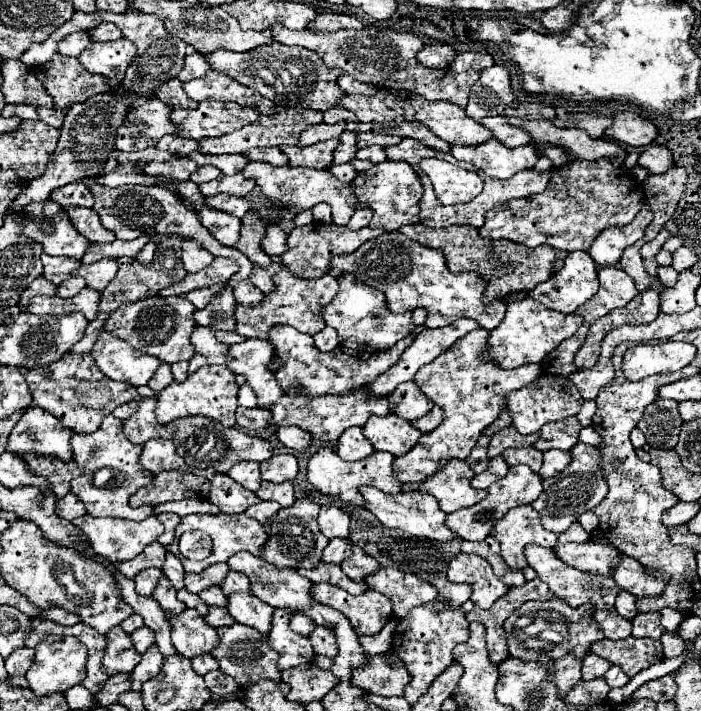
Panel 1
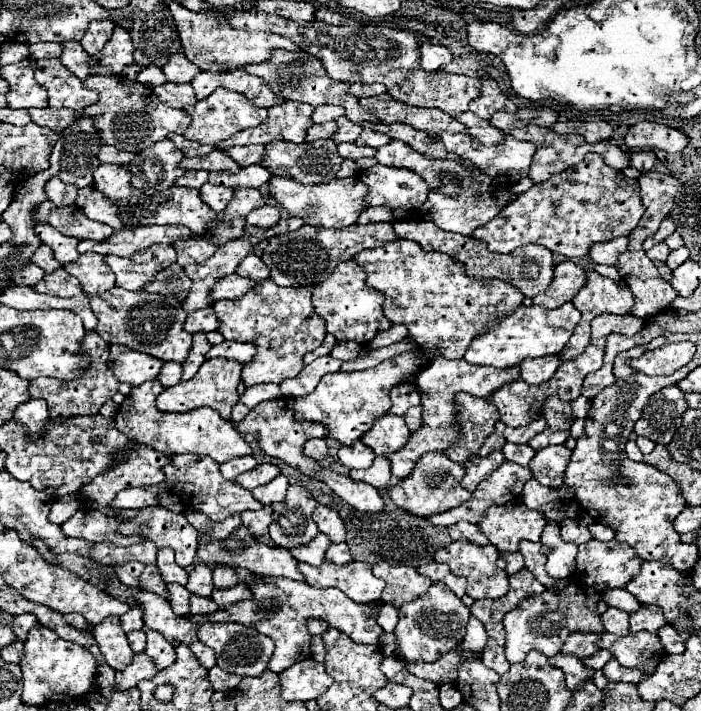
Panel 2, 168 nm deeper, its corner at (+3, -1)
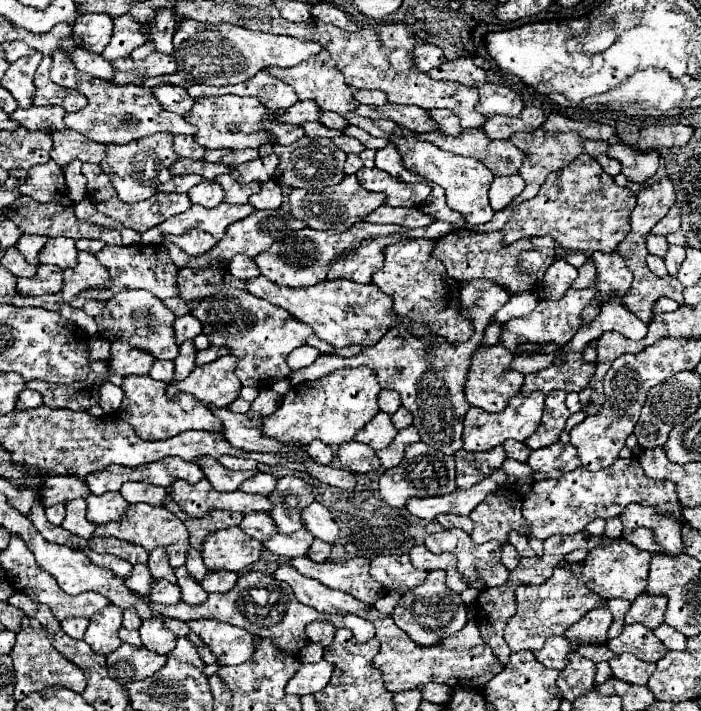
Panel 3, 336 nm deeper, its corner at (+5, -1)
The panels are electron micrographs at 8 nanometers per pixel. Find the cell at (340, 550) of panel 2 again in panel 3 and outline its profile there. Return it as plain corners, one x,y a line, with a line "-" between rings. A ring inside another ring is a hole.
314,539
312,541
314,545
312,545
312,549
306,553
312,561
316,561
316,563
324,563
326,559
328,559
328,555
330,555
330,549
332,549
332,545
330,543
324,543
324,541
320,541
320,539

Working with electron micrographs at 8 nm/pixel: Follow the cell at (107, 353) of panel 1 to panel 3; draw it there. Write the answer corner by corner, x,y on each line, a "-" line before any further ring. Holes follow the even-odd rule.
112,343
112,359
110,367
126,377
126,375
148,375
150,367
154,363
154,357
150,353
144,353
142,349
132,349
132,345
124,343

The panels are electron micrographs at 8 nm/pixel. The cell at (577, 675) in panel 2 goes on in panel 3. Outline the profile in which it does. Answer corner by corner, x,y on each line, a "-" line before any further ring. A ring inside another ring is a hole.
550,637
550,639
544,643
542,649
534,651
534,657
536,657
542,665
546,665
546,667
550,667
550,669
562,671
564,665
568,665
568,657
566,657
566,655
568,655
570,651
572,651
572,647
570,647
570,643
568,643
566,637

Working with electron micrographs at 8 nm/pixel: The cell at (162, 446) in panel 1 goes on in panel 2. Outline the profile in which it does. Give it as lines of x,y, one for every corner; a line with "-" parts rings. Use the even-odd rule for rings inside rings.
174,455
170,459
170,465
164,467
164,475
170,483
174,483
174,493
184,504
204,513
212,521
224,521
234,513
262,507
262,503
256,501
248,489
242,489
234,481
224,479
218,471
218,463
204,455

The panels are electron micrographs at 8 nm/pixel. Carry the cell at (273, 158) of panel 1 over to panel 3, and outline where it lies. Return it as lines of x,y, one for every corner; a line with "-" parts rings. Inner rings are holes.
206,149
204,161
210,163
224,163
228,167
236,167
240,163
252,161
258,157
258,149

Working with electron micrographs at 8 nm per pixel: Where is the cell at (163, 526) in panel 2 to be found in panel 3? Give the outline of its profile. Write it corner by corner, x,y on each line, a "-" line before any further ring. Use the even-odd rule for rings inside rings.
134,503
126,509
124,513
126,517
120,521
112,521
112,523
104,523
98,525
96,533
90,539
96,537
116,537
134,545
142,545
146,551
154,551
156,547
162,547
168,555
168,561
172,567
180,567
186,563
186,551
190,547
188,543
188,531
184,527
184,523
166,507
156,507
156,505
148,505
148,503

